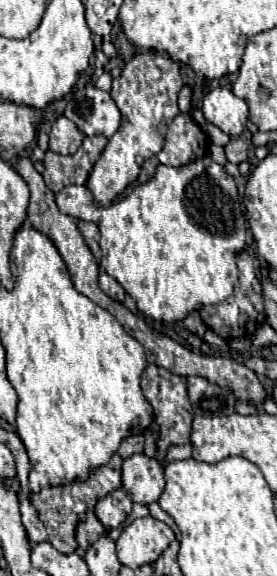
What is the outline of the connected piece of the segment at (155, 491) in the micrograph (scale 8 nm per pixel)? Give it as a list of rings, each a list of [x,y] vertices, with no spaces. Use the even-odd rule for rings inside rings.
[[[135,454],[123,460],[123,490],[133,502],[149,506],[163,492],[163,466],[155,458]]]

